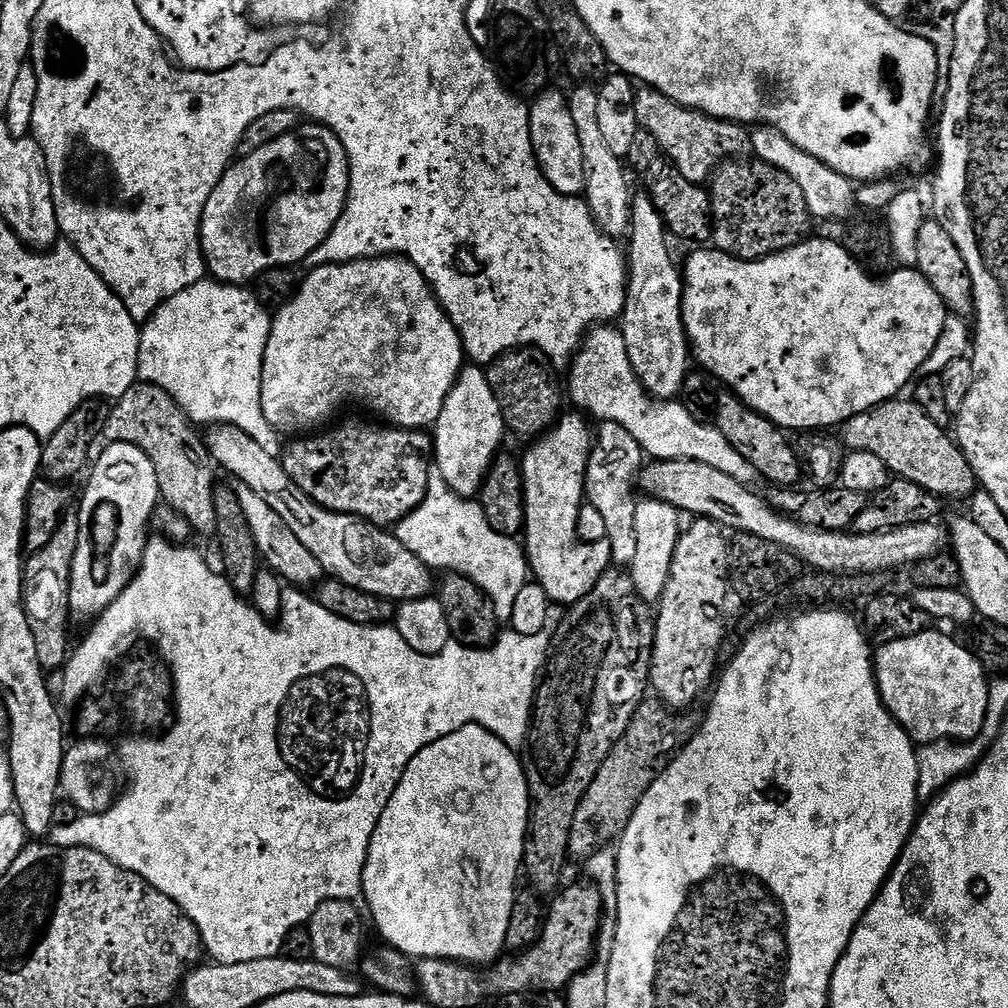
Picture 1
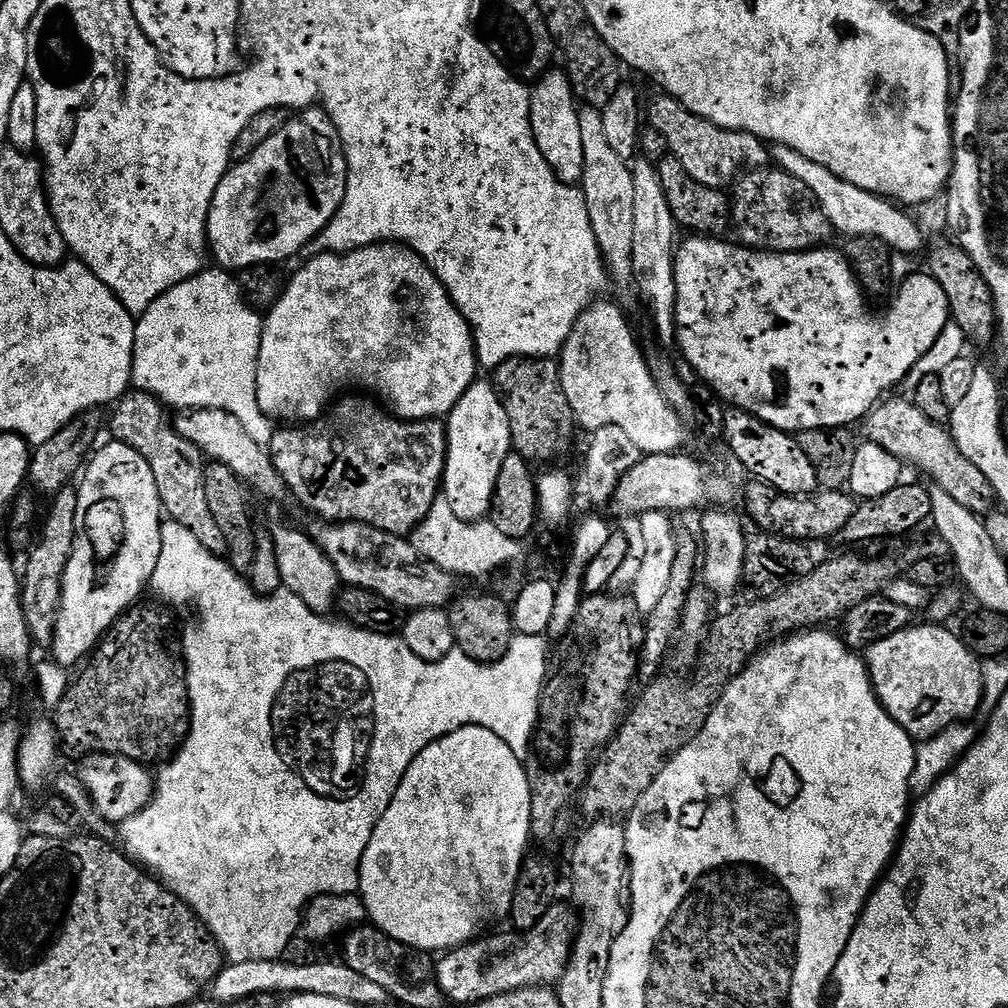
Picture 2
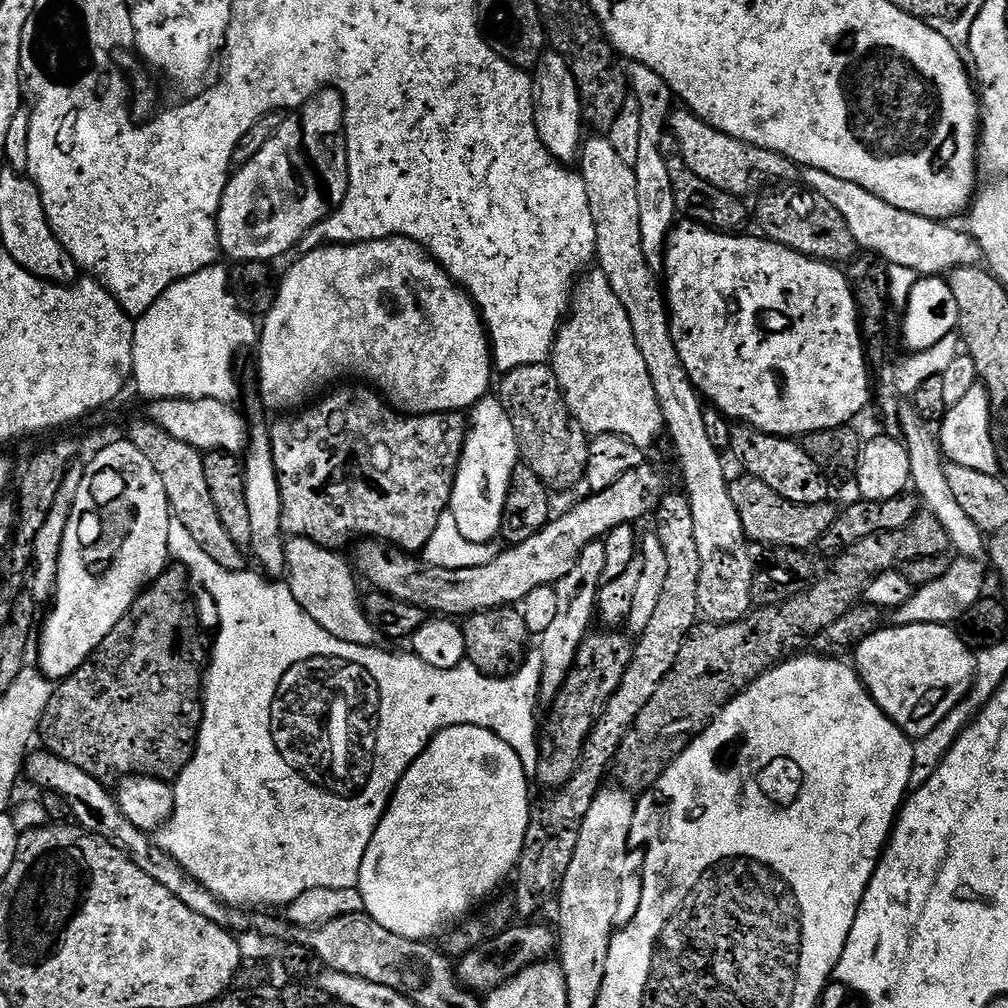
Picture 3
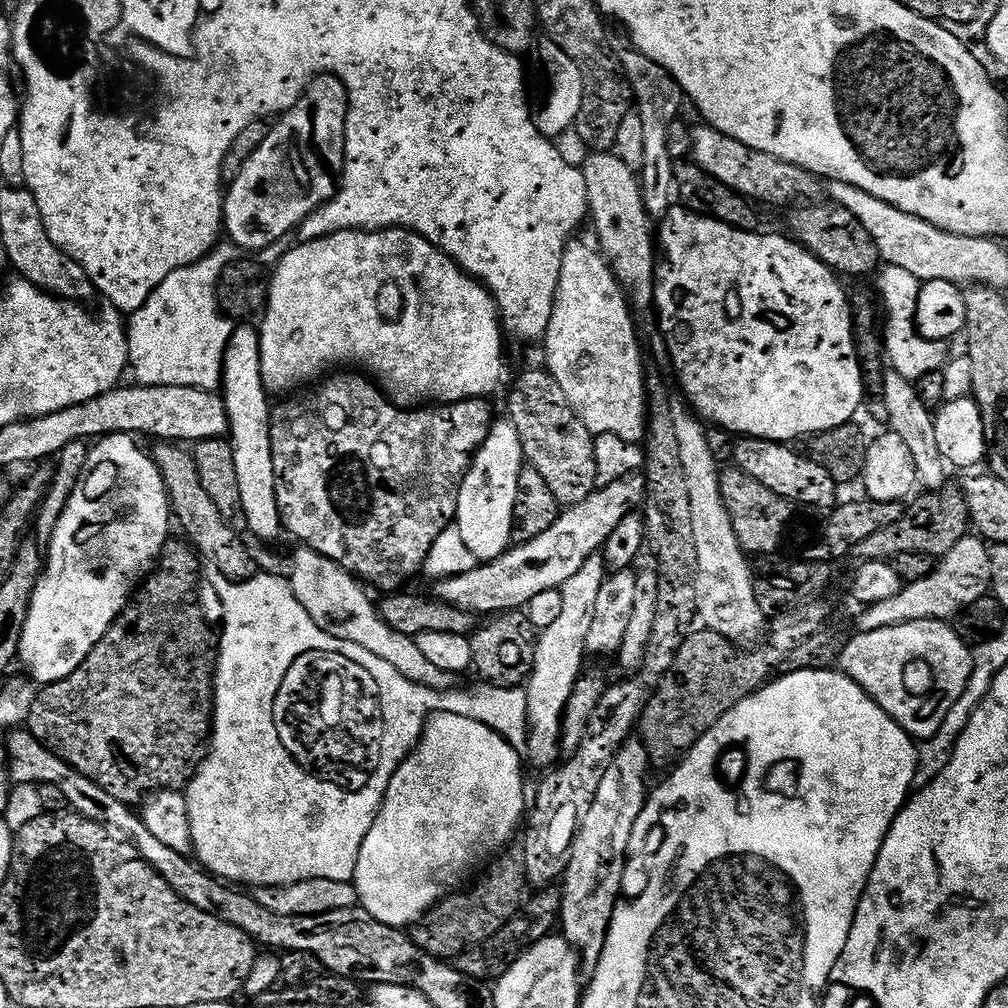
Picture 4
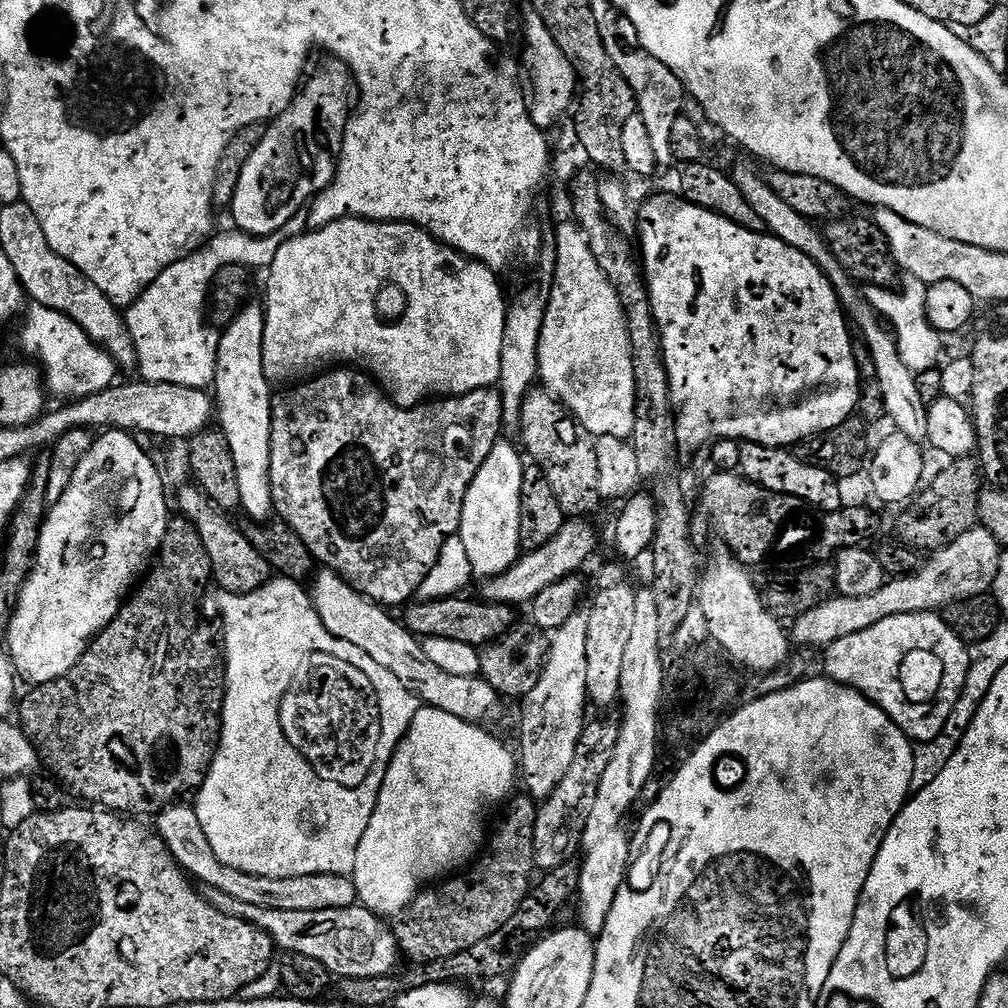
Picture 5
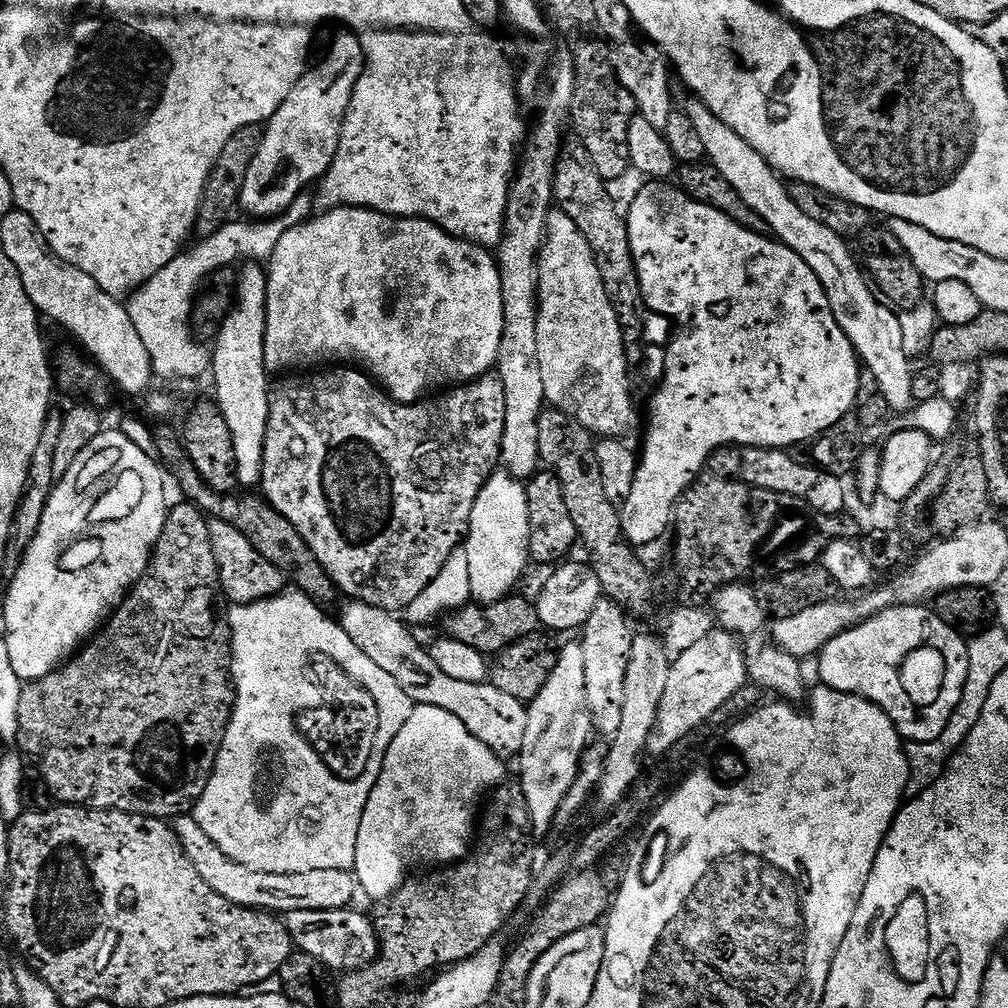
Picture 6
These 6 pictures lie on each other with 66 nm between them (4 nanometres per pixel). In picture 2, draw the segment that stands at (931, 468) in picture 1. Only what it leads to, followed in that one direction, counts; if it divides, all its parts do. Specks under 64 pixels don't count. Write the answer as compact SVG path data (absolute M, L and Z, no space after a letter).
M885 399L865 417L862 426L866 432L865 439L882 446L882 450L894 454L894 458L905 465L913 464L918 471L925 472L935 487L946 490L946 494L950 494L954 502L966 506L966 510L977 514L991 513L996 492L989 486L986 474L982 474L982 470L978 470L978 466L974 466L974 462L970 462L962 450L958 450L951 431L945 425L930 422L930 418L926 418L926 414L922 414L911 399L891 399Z

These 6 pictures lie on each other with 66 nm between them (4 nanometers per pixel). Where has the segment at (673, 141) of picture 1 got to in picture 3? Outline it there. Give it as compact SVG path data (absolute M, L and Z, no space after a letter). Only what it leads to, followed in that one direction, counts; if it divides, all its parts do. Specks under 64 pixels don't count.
M673 111L670 130L674 138L678 138L679 159L683 160L685 167L694 170L694 174L698 174L702 182L718 186L718 190L726 190L735 196L748 198L751 192L759 193L777 182L792 182L797 179L798 166L794 161L786 159L774 150L766 150L762 146L754 146L750 142L727 136L701 120L695 112Z

